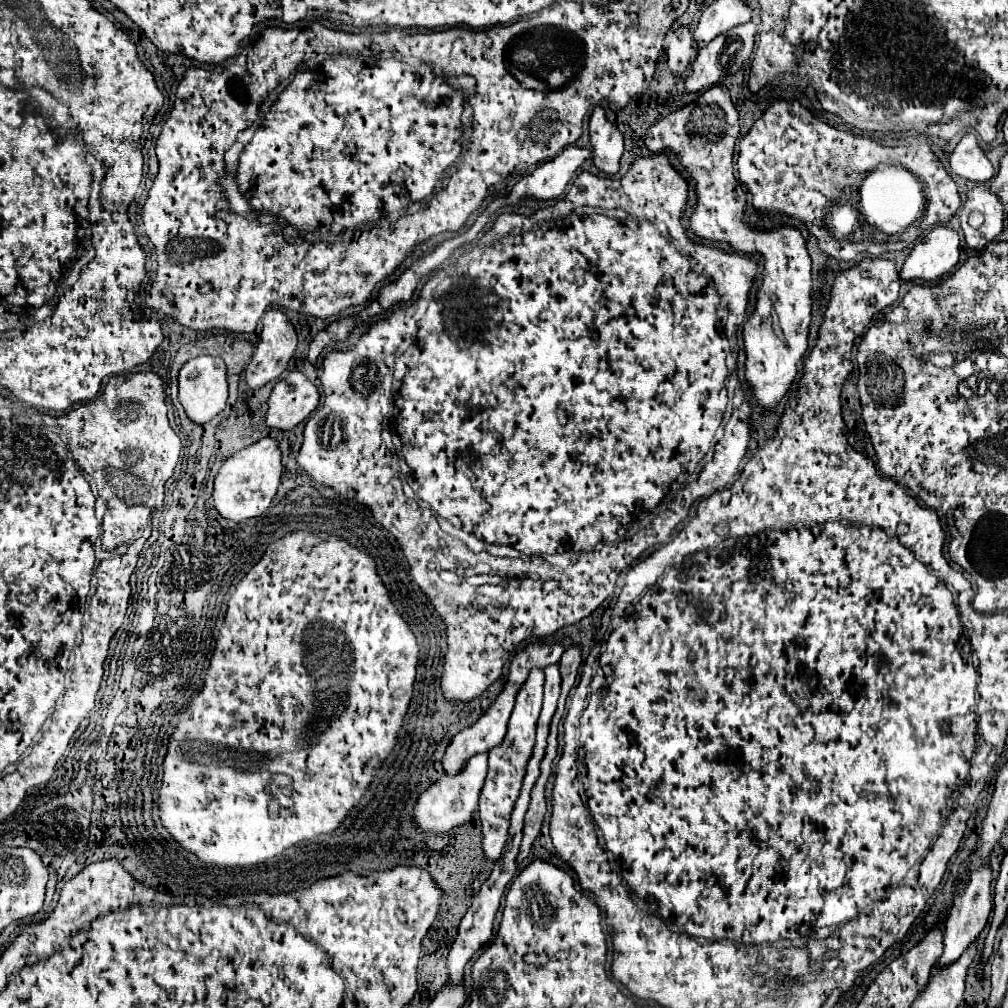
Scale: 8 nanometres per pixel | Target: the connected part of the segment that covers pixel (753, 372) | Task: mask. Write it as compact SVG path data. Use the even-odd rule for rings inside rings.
M722 84L698 96L678 112L658 120L646 132L644 144L652 154L672 154L682 164L688 178L696 182L696 206L690 216L690 228L698 240L724 242L736 254L758 252L764 258L764 280L756 292L756 308L742 328L746 350L744 378L756 404L772 412L796 382L798 364L808 348L810 324L810 256L800 230L784 226L774 232L756 232L740 222L746 204L746 192L732 174L734 146L740 136L738 112Z

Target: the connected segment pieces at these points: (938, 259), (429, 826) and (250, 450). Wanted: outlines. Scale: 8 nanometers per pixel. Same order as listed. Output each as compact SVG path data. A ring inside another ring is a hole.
M936 226L926 234L926 240L914 246L906 258L900 278L910 280L938 280L946 276L960 258L960 240L958 234L948 226Z
M478 754L472 756L466 764L466 768L458 774L458 776L442 776L436 784L432 784L426 792L422 792L414 804L412 810L412 820L414 824L418 824L418 830L428 832L428 834L438 834L444 836L450 830L464 826L472 820L472 814L478 808L478 800L480 800L480 792L484 788L484 780L486 780L486 758L488 754Z
M262 438L260 442L236 452L222 464L214 480L212 496L218 514L224 520L232 520L232 522L244 522L262 516L276 496L280 476L282 476L280 450L272 438Z

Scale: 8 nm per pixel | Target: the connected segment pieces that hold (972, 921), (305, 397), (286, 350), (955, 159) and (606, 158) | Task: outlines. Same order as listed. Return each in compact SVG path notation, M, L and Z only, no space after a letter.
M986 864L978 872L974 872L974 876L970 876L970 882L966 884L966 888L960 890L958 896L954 898L954 906L950 908L946 924L944 924L944 952L938 958L936 968L946 968L946 966L954 964L962 956L962 952L966 952L966 948L970 948L970 944L984 930L984 924L986 924L990 910L992 910L990 880L992 880L992 872L990 872L990 866Z
M290 372L276 382L268 398L266 424L276 430L294 430L318 408L318 402L316 386L302 372Z
M268 310L262 316L262 332L256 352L246 368L248 388L258 390L280 378L296 350L296 344L296 332L286 316L280 310Z
M966 134L958 146L954 148L950 156L950 170L970 182L986 184L994 176L994 168L982 148L978 146L978 140L974 134Z
M602 108L594 110L590 118L590 144L594 166L606 174L618 174L620 158L624 154L622 134L606 120Z

